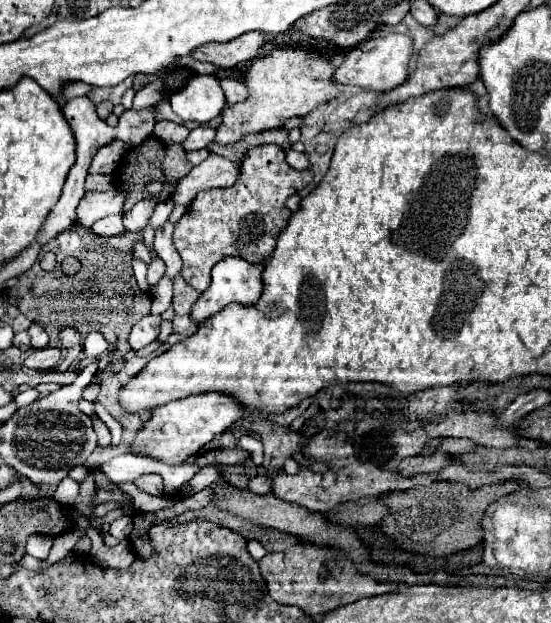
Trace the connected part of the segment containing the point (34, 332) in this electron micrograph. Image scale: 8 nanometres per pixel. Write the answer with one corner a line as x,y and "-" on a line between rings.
32,325
30,329
28,329
28,333
30,333
30,337
32,337
32,347
34,349
44,349
46,345
48,345
48,333
40,327
40,325

